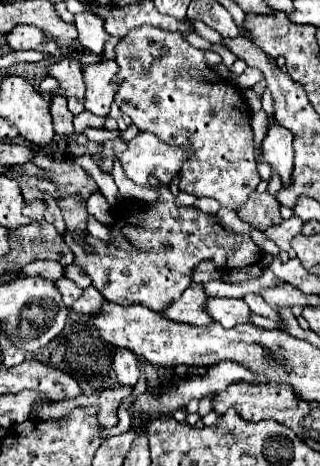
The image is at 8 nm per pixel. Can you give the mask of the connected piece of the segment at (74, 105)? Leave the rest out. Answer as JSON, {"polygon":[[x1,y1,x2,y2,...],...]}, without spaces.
{"polygon":[[64,58,56,64,52,64,50,74,60,82,60,86,68,94,68,108,72,114,80,114,84,110,82,96,86,94,84,76,82,76,82,64,74,58]]}

